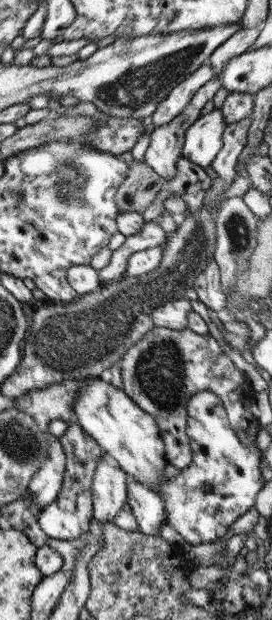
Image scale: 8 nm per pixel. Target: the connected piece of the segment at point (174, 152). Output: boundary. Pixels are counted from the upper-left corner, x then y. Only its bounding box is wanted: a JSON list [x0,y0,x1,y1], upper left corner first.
[144,76,221,184]

